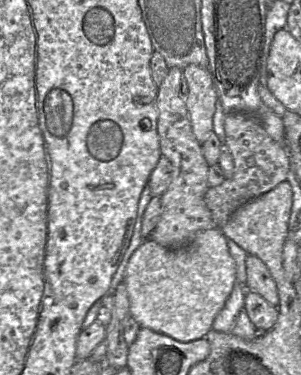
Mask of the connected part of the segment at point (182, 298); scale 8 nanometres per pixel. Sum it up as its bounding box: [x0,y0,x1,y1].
[124,228,237,342]

